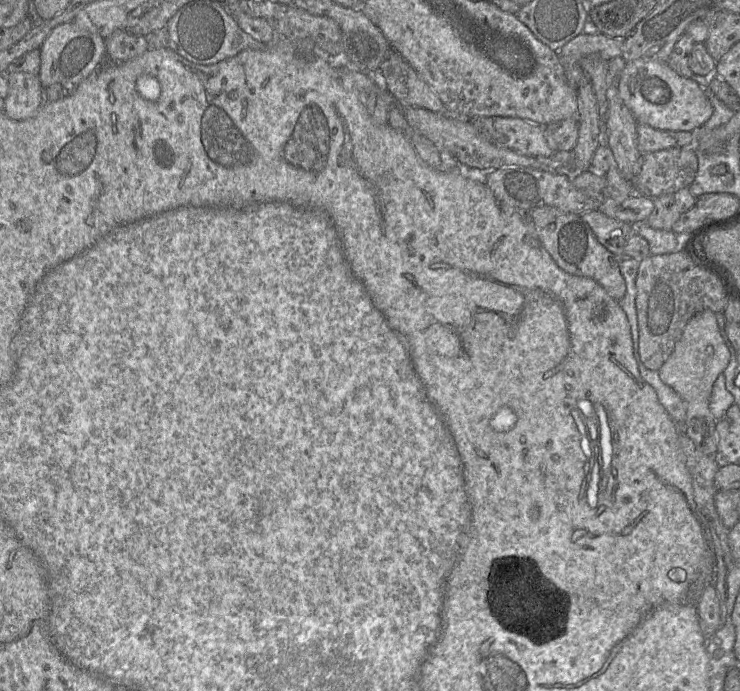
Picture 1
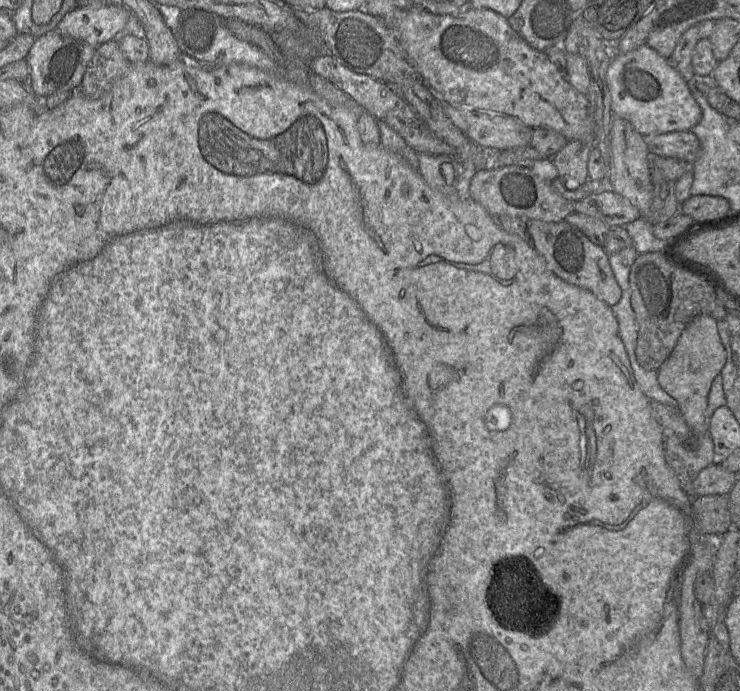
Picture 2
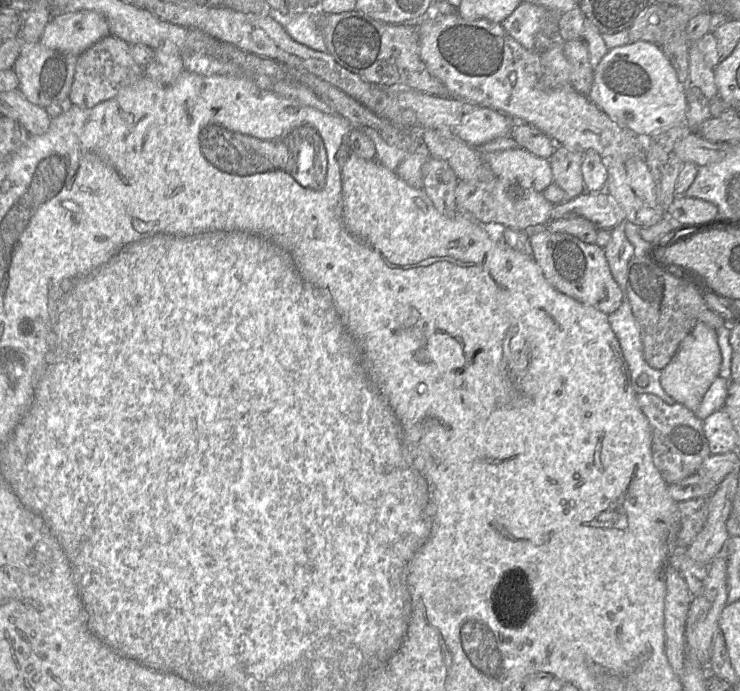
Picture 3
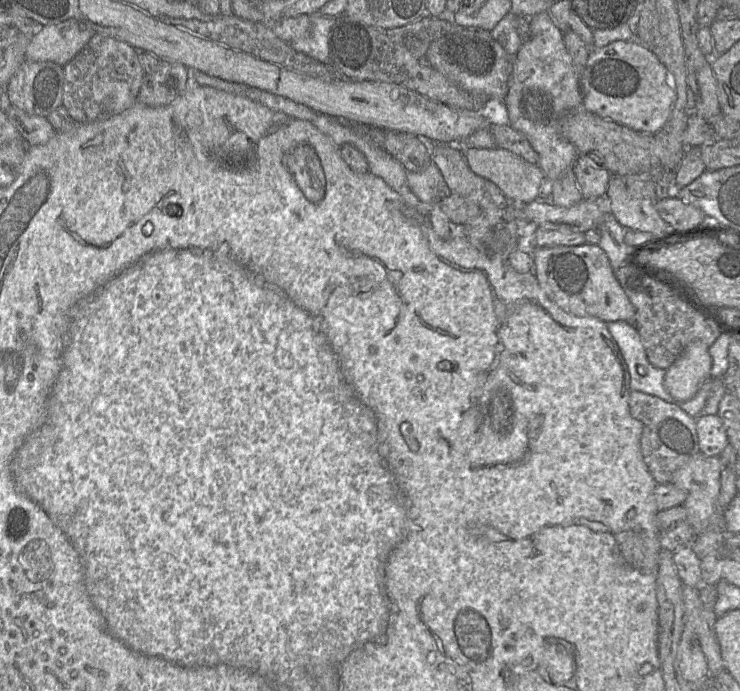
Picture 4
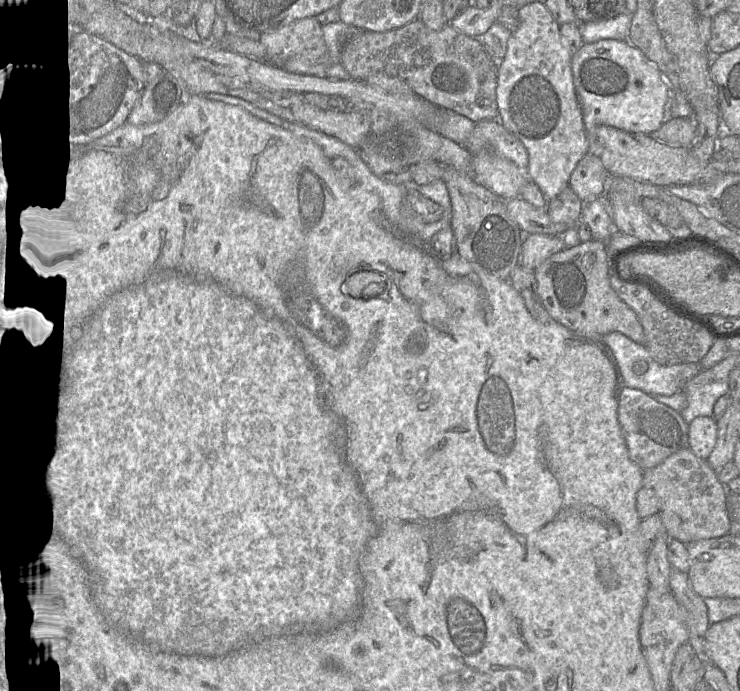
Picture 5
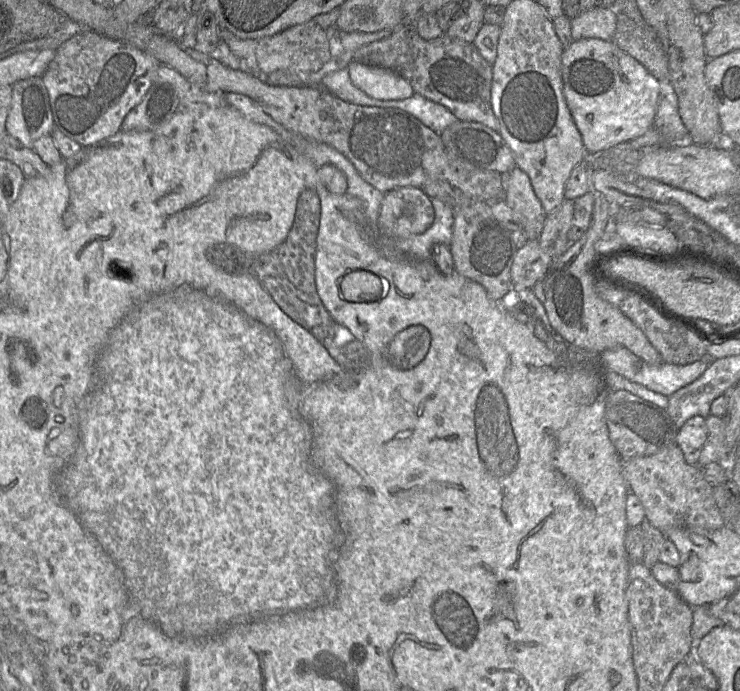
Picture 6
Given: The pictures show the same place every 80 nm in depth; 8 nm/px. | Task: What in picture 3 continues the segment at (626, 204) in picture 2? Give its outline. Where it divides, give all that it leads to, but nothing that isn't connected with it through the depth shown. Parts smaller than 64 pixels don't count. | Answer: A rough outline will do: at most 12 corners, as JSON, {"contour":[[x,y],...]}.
{"contour":[[606,192],[555,204],[551,220],[583,218],[598,229],[626,222]]}

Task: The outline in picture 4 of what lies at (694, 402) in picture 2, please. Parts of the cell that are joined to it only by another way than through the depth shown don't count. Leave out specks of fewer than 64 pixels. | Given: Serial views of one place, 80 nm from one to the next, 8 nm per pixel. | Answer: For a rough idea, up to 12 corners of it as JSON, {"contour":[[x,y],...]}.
{"contour":[[690,343],[666,370],[664,387],[678,402],[711,377],[712,358]]}

